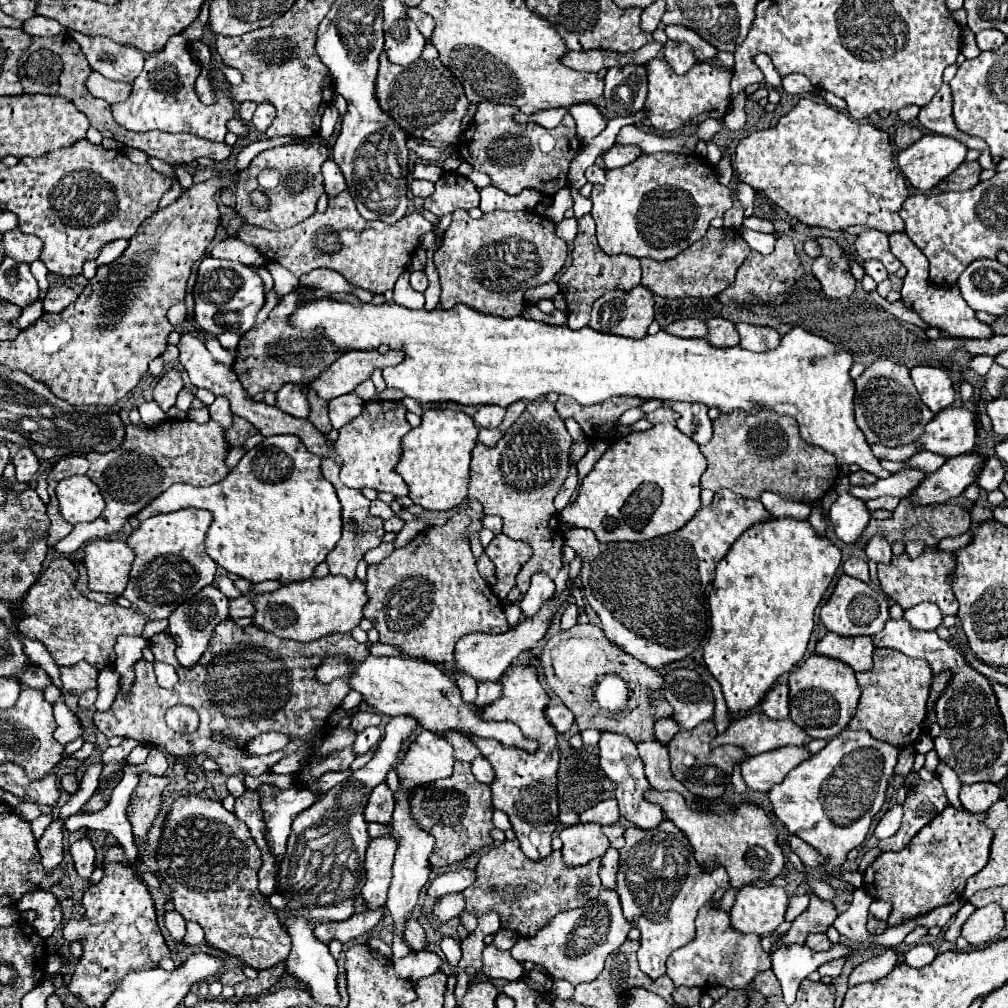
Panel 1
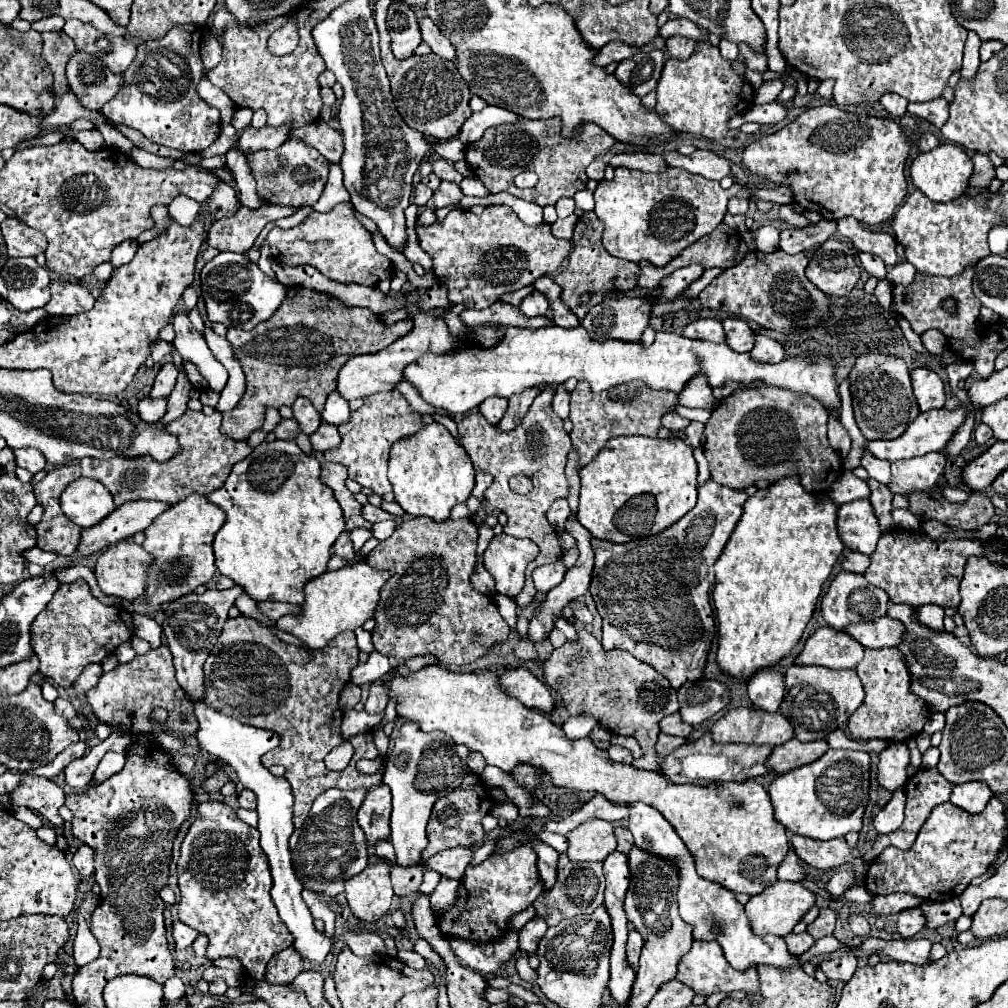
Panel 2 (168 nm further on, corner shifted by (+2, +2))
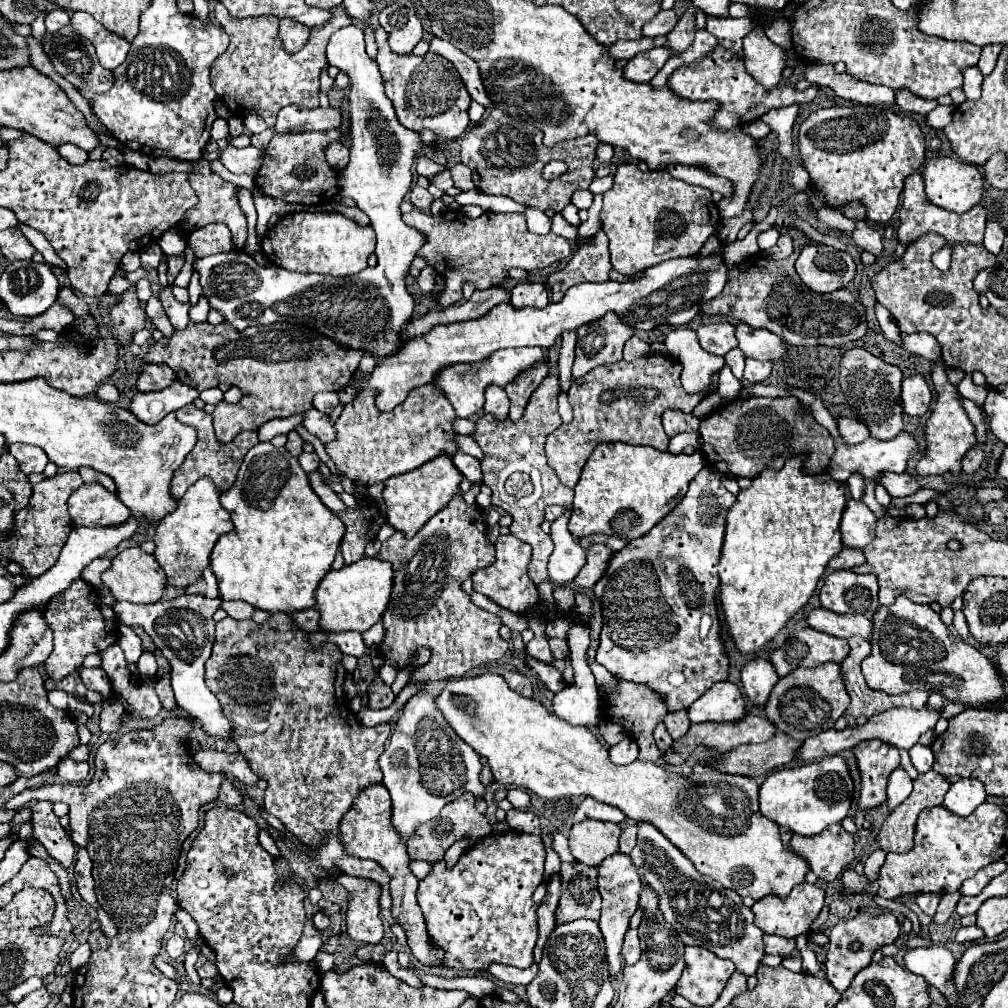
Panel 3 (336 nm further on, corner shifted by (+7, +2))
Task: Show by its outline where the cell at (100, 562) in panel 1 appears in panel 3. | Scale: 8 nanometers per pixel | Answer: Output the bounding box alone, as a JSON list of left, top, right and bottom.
[101,547,167,603]

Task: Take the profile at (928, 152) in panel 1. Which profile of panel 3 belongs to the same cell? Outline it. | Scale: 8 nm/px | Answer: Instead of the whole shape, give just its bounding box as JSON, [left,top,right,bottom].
[921,157,985,213]

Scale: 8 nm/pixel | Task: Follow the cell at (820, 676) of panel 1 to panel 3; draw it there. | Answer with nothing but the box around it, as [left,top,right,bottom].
[765,663,849,741]

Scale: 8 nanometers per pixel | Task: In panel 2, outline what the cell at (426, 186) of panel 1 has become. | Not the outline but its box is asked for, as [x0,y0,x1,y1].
[414,183,432,207]

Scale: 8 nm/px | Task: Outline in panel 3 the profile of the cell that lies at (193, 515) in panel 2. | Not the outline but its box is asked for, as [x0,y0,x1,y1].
[155,477,233,589]

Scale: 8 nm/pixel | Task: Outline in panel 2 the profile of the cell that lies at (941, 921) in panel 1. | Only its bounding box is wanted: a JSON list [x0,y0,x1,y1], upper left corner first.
[920,897,962,929]

